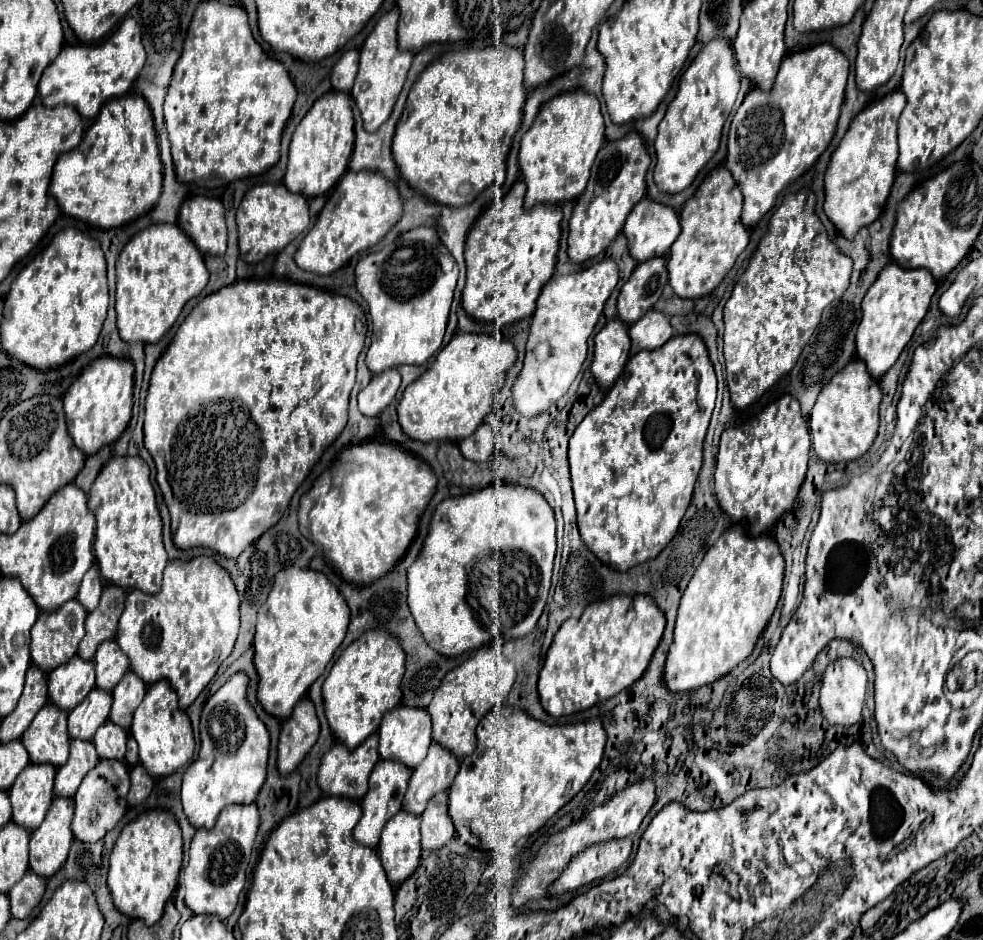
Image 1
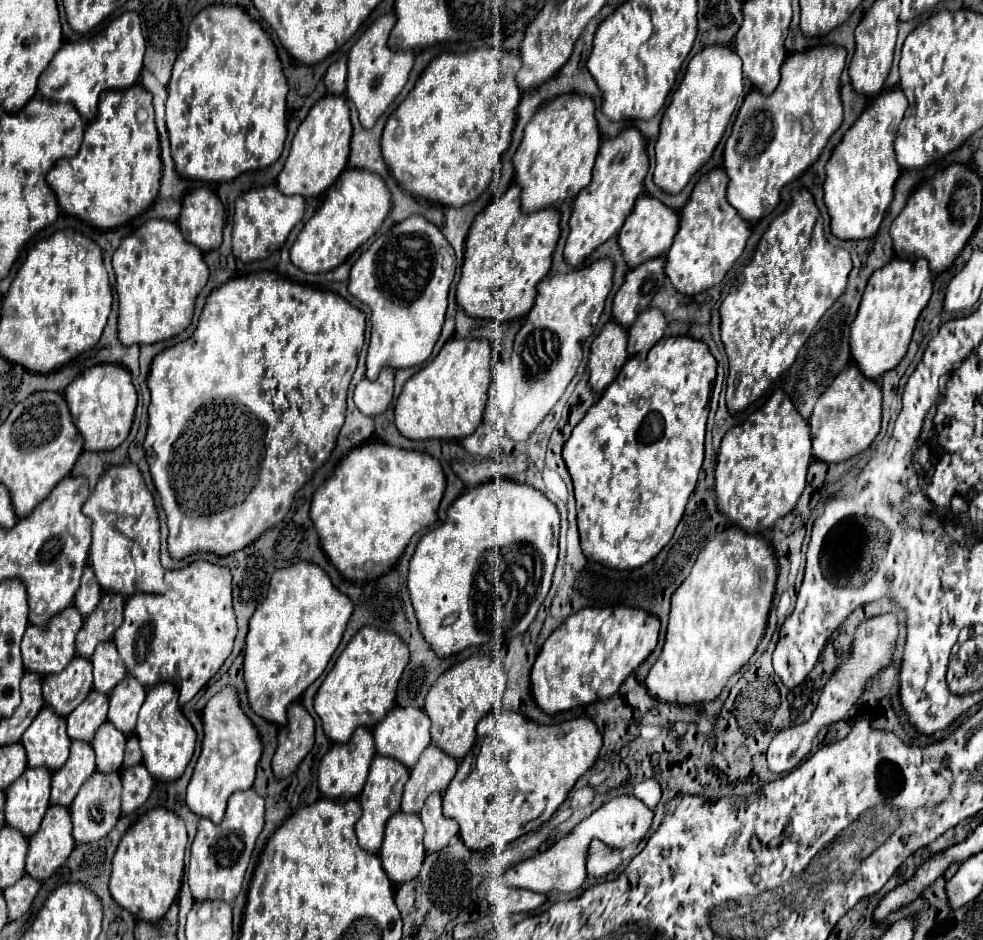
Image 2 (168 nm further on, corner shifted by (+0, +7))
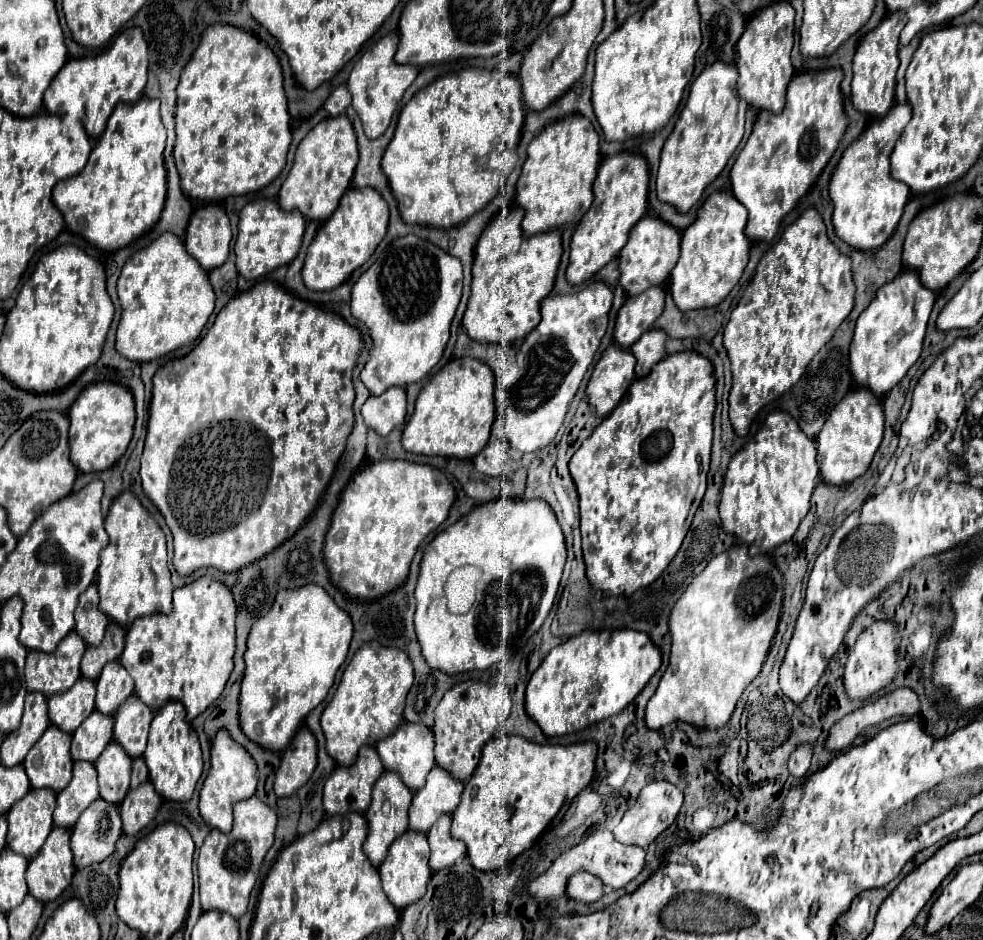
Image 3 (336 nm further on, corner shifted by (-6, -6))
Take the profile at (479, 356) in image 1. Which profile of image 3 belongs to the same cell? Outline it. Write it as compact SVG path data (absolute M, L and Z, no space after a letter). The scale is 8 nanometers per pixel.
M460 357L446 363L420 391L416 399L416 407L412 417L408 419L404 431L402 431L402 445L408 453L416 455L440 455L440 457L454 457L454 459L472 459L476 457L484 445L488 443L492 423L496 419L496 407L494 407L494 371L472 357Z

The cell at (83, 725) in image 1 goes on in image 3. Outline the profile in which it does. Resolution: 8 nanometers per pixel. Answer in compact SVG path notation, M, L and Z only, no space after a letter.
M98 711L84 719L84 723L72 735L72 759L94 763L104 751L104 747L112 741L112 725L114 719Z

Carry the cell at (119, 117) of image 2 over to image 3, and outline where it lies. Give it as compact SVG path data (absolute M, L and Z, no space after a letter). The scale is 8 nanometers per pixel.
M158 99L118 103L84 171L62 179L52 191L52 203L62 211L68 229L102 251L118 251L154 227L166 201L164 143L166 129L160 121Z

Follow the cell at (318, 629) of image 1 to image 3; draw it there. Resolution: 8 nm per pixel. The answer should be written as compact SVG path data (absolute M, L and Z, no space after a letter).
M304 585L298 589L278 591L272 609L254 623L248 635L248 647L244 653L246 671L240 683L240 713L238 713L242 733L250 741L258 743L262 749L284 751L284 747L288 747L288 743L300 729L304 717L326 699L334 683L336 671L348 655L350 639L352 639L350 615L342 611L322 587Z

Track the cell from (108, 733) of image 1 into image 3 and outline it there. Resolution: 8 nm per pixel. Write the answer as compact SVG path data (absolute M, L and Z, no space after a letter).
M114 741L108 743L96 761L100 797L104 801L116 805L122 803L130 787L130 769L132 769L132 759L126 755L126 751L120 749L120 745Z

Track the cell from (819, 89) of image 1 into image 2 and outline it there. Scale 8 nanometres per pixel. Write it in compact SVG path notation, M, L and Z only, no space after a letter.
M816 46L804 52L794 52L782 64L782 78L774 94L764 96L760 90L752 90L736 116L732 134L724 146L724 168L730 178L728 200L746 222L758 222L768 216L780 202L780 190L810 168L830 136L842 124L842 102L840 102L840 74L846 64L846 50L842 46Z

